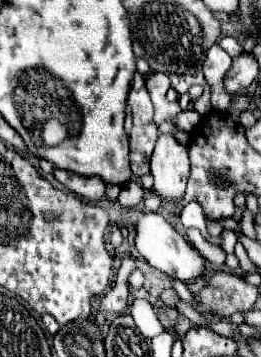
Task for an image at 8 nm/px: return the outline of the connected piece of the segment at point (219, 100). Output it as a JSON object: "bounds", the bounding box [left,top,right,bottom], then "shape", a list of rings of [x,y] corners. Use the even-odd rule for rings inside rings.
{"bounds":[203,43,233,110],"shape":[[[217,43],[207,50],[205,62],[203,62],[203,74],[207,84],[211,86],[211,106],[215,110],[221,110],[225,102],[233,102],[233,96],[223,90],[223,78],[231,68],[231,64],[233,64],[233,58]]]}

